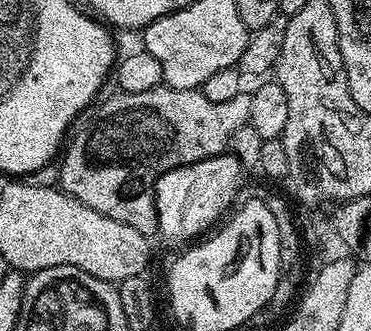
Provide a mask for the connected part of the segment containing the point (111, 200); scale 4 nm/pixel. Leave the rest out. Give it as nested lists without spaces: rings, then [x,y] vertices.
[[[165,85],[144,93],[118,91],[111,99],[104,99],[95,107],[85,107],[71,121],[60,155],[62,168],[56,183],[76,201],[96,209],[96,213],[104,213],[104,217],[112,217],[112,221],[124,221],[124,225],[132,225],[132,229],[147,237],[158,231],[158,210],[154,204],[154,187],[158,179],[177,167],[223,154],[232,133],[247,126],[252,113],[252,101],[246,93],[228,101],[208,101],[201,90],[189,91]]]

